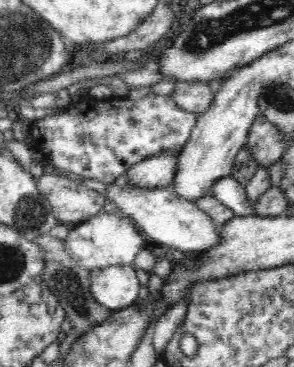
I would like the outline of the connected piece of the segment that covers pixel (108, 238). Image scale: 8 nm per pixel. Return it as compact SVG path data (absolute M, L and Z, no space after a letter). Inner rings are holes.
M105 210L77 224L69 231L64 243L78 265L89 270L111 265L132 265L138 252L146 247L136 224L132 223L126 214L110 213Z

